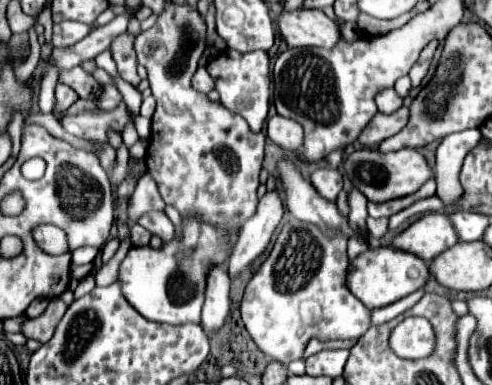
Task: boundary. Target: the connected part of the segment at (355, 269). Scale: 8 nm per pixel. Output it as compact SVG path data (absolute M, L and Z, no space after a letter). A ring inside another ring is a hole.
M385 246L385 248L369 248L367 252L363 252L363 256L359 256L359 260L351 260L347 284L353 296L357 296L369 310L375 310L393 304L415 290L421 290L429 278L431 270L423 258L405 250Z

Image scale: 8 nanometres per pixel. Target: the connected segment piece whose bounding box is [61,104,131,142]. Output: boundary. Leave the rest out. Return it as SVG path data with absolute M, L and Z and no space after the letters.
M121 104L119 108L111 110L111 112L85 112L85 114L77 114L77 116L65 116L61 120L63 130L67 130L69 134L83 138L83 140L107 140L107 128L113 128L117 132L123 130L123 126L129 122L129 114L125 104Z

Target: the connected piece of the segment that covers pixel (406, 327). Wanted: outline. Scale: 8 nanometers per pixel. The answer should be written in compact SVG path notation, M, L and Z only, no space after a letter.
M407 318L392 331L389 345L401 358L429 358L437 348L437 336L425 318Z

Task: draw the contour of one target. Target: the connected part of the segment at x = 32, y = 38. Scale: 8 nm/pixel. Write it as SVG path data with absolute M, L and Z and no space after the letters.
M32 27L28 31L28 34L31 54L24 63L15 66L15 75L21 83L26 82L32 76L40 60L41 53L41 45L38 42L38 36L35 32L35 28Z

